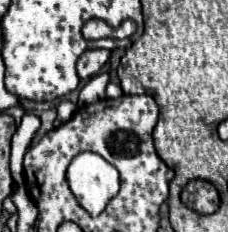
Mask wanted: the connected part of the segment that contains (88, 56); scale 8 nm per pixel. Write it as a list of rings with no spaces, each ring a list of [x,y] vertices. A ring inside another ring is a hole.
[[[86,50],[76,62],[78,76],[82,80],[88,80],[88,78],[96,76],[104,68],[104,64],[108,62],[110,54],[112,54],[110,50]]]

